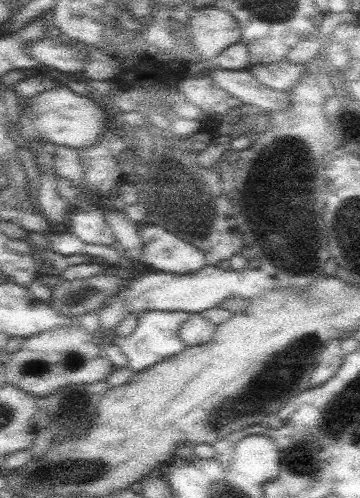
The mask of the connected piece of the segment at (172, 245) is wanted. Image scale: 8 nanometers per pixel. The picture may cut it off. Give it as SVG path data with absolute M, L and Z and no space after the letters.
M160 226L141 228L144 266L165 273L192 274L207 265L205 252Z

